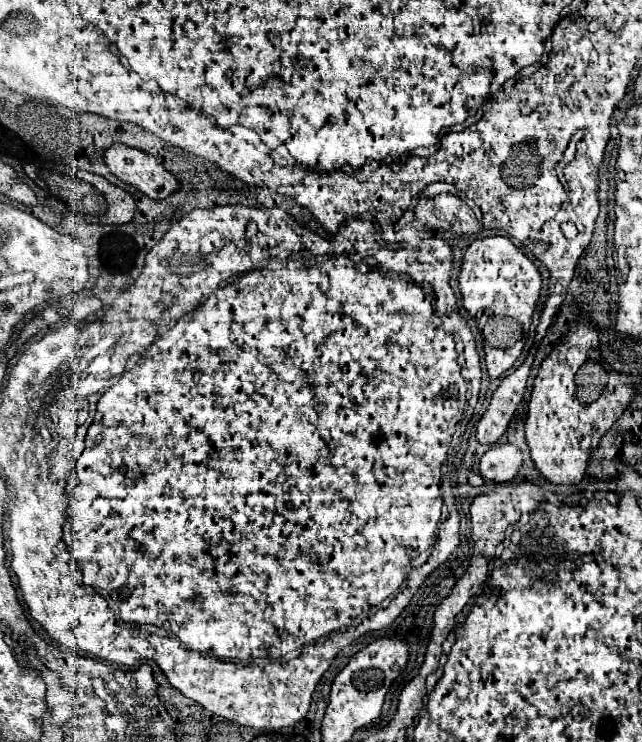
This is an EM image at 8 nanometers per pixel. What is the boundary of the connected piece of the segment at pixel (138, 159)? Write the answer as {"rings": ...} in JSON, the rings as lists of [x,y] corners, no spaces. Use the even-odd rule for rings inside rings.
{"rings":[[[111,145],[105,151],[105,163],[117,179],[149,199],[165,199],[181,187],[179,179],[161,167],[157,159],[127,145]]]}

